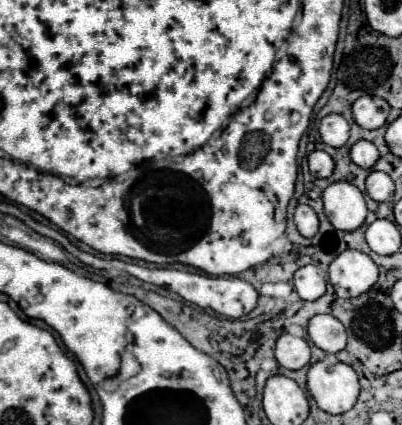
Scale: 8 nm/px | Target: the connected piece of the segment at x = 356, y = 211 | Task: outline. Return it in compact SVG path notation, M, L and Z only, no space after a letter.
M333 182L323 192L325 214L329 222L343 232L357 230L367 216L367 206L361 190L349 182Z

